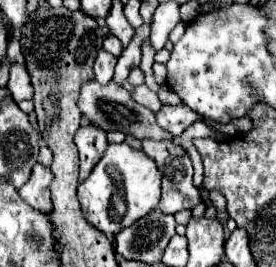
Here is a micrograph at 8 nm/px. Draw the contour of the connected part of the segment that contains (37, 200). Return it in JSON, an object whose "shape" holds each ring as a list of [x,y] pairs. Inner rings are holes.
{"shape":[[[35,165],[31,179],[17,189],[17,193],[37,211],[41,213],[49,213],[49,209],[53,209],[51,197],[49,197],[49,185],[53,181],[53,173],[51,169],[43,167],[43,165]]]}

